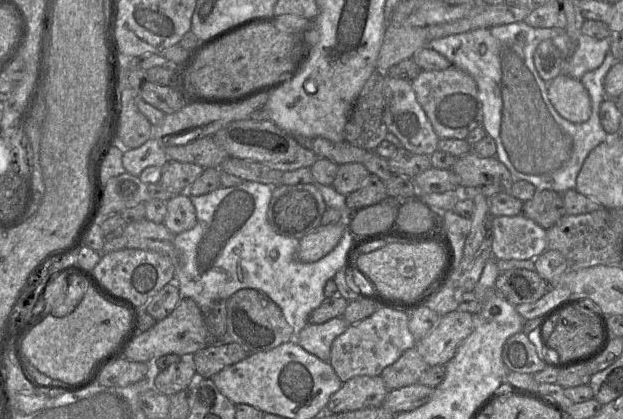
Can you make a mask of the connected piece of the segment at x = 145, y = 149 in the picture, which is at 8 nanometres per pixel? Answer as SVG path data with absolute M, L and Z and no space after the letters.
M151 137L140 147L125 150L122 164L126 172L139 176L147 167L162 167L167 162L165 147L165 144L160 143L155 137Z

